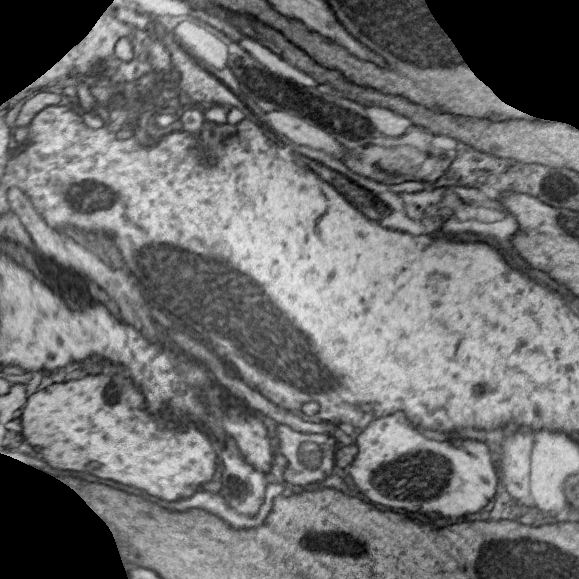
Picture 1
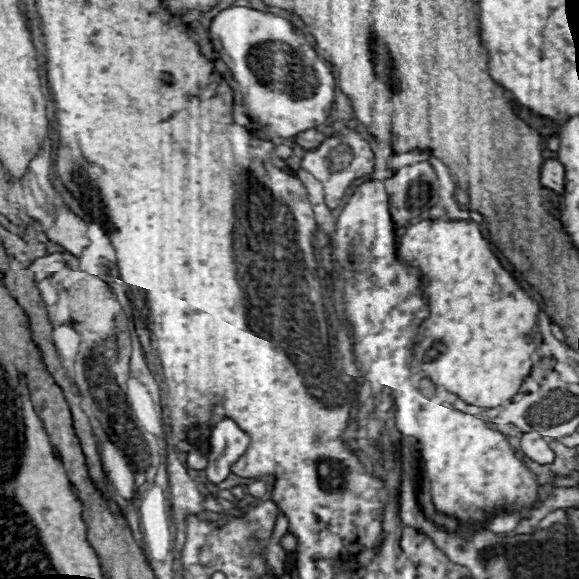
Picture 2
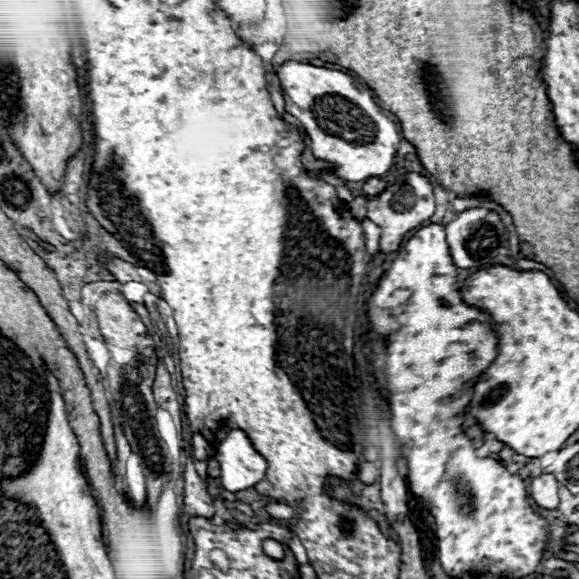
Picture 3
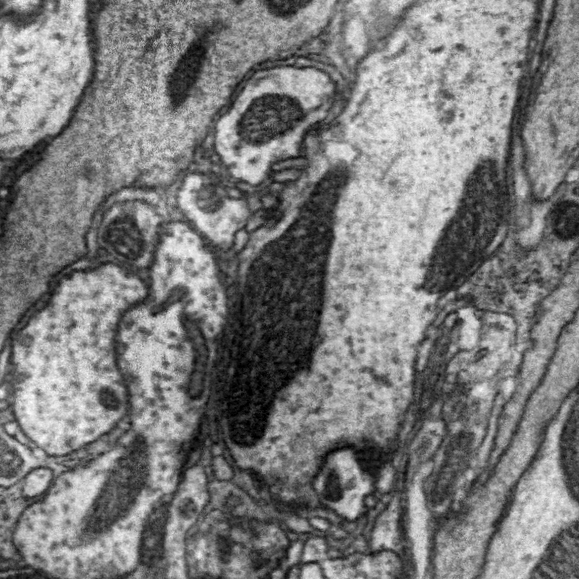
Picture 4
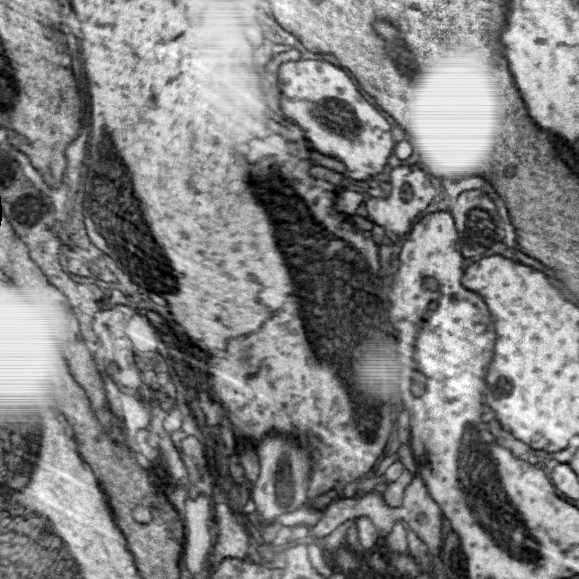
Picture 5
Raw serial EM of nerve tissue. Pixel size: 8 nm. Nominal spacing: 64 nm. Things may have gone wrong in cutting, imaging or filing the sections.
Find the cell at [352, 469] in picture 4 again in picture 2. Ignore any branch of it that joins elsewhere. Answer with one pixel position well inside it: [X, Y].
[228, 442]

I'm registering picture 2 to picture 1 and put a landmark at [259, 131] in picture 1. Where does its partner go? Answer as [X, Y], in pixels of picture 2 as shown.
[170, 422]

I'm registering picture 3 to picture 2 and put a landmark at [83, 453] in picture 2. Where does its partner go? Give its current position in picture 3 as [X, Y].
[103, 467]

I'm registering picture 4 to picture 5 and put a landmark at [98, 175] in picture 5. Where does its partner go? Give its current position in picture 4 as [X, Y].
[499, 174]

